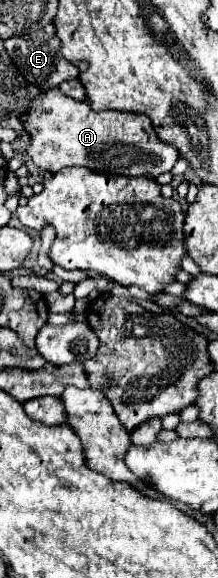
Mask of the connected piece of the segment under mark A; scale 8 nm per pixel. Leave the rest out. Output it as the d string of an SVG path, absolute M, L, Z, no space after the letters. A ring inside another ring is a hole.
M50 89L34 99L24 127L32 139L28 155L42 171L50 173L78 165L98 173L150 179L170 171L180 157L176 147L158 139L146 115L126 111L94 111L88 103L62 95L60 89Z

